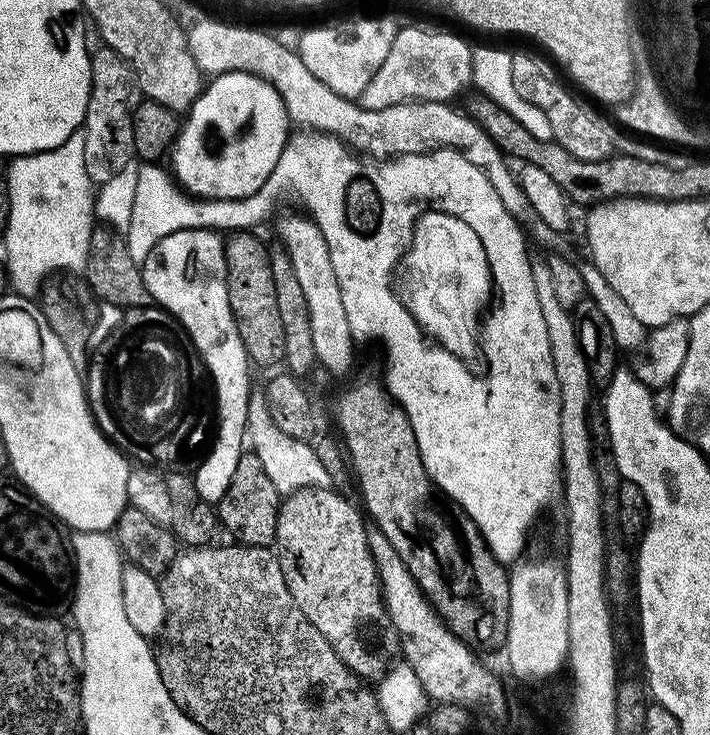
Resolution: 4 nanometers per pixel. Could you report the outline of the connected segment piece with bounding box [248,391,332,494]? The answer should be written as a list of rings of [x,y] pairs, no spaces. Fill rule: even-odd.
[[[253,391],[248,398],[248,436],[251,451],[258,454],[270,482],[274,482],[282,494],[294,493],[299,488],[332,488],[330,474],[322,470],[322,462],[318,462],[318,454],[314,454],[311,443],[283,433],[272,421],[268,397],[263,391]]]

